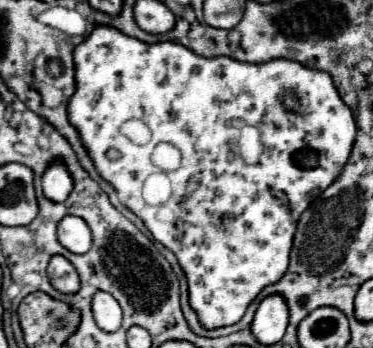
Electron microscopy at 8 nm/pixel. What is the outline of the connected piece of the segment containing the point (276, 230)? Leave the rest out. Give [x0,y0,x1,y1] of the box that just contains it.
[68,24,356,330]

